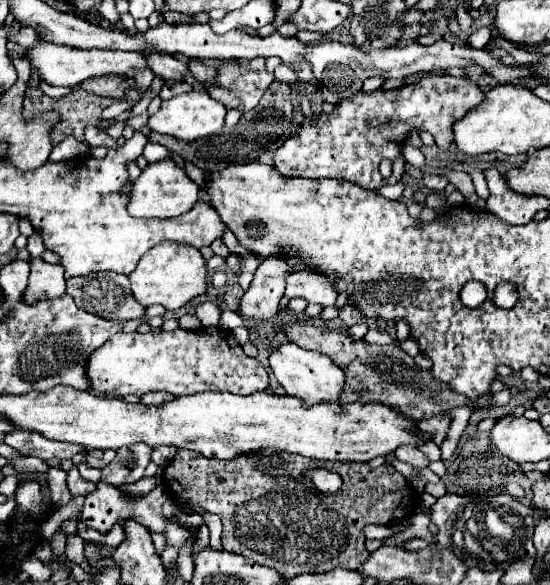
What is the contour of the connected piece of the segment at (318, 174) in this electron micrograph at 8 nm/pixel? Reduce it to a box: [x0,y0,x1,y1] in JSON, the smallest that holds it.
[274,75,482,189]

